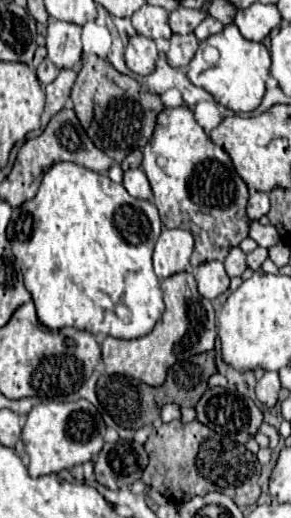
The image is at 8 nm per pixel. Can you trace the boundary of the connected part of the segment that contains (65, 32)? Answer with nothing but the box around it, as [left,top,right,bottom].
[47,19,81,69]

